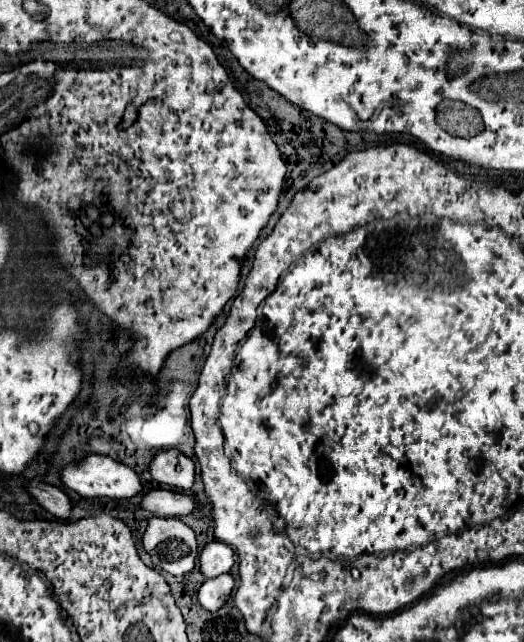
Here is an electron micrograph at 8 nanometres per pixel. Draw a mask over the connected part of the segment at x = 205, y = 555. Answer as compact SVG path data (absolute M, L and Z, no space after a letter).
M215 540L203 548L199 556L199 564L201 564L201 572L205 574L205 578L217 578L219 574L225 574L233 568L235 556L233 556L231 546Z

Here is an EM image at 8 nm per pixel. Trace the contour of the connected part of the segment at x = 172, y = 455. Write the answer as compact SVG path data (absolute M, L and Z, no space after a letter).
M175 448L161 450L151 460L151 476L171 488L191 490L195 482L195 464Z

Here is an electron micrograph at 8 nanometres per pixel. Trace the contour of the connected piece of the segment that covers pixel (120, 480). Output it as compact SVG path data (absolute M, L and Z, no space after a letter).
M91 454L83 462L67 466L63 470L63 482L87 498L133 498L143 490L141 478L133 468L99 454Z

